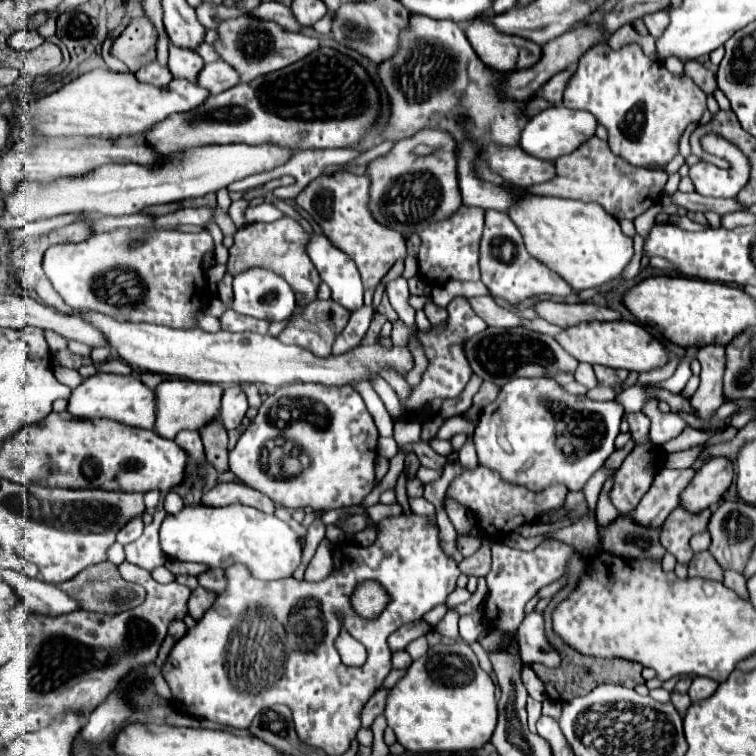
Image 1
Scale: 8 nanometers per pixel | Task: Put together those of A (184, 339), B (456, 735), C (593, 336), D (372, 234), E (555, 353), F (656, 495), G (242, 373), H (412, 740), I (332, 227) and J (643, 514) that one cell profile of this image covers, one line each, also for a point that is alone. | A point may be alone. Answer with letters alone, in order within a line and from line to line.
A G
B H
C
D I
E
F J

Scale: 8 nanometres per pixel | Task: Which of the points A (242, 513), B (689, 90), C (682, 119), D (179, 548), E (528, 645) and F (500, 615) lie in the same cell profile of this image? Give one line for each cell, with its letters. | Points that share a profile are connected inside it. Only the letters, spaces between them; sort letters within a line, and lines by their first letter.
A D
B C
E
F

